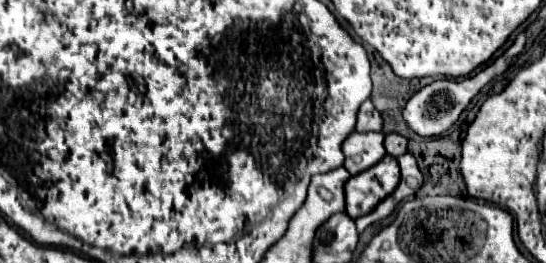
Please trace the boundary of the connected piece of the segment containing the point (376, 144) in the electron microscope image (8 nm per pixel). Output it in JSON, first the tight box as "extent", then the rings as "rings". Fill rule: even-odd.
{"extent":[343,133,387,175],"rings":[[[351,133],[343,141],[343,155],[345,155],[345,169],[351,175],[367,171],[375,163],[379,163],[387,151],[383,147],[383,133]]]}

